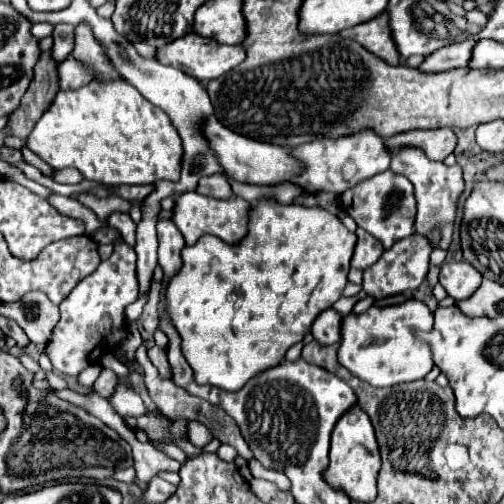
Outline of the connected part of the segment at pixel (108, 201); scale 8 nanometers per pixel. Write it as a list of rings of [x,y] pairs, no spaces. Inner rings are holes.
[[[80,195],[78,201],[92,209],[100,221],[106,221],[106,217],[112,211],[120,211],[120,213],[128,213],[132,209],[132,203],[126,199],[120,199],[118,195],[110,195],[110,197],[96,197],[96,195]]]

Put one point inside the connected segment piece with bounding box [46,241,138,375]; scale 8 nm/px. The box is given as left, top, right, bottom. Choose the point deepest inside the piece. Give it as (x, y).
(91, 321)

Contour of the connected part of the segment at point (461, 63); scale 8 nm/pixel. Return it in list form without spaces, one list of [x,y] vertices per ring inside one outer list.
[[[468,39],[462,43],[452,43],[432,55],[428,55],[424,59],[424,63],[420,65],[420,69],[438,73],[438,71],[448,71],[448,69],[456,69],[456,67],[468,67],[474,45],[476,45],[474,39]]]

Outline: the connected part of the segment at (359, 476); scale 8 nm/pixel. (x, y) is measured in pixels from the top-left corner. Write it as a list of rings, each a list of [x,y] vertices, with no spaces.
[[[356,403],[334,425],[332,445],[330,445],[330,465],[328,465],[328,471],[324,473],[324,477],[336,489],[346,491],[350,499],[366,503],[376,497],[378,471],[380,471],[380,453],[378,453],[378,443],[374,437],[374,427],[370,423],[368,413]]]

